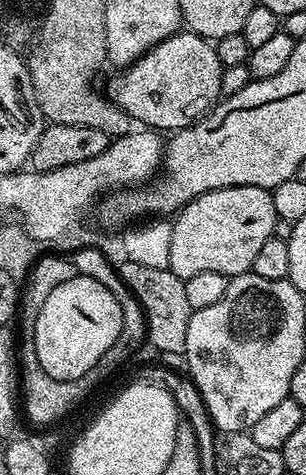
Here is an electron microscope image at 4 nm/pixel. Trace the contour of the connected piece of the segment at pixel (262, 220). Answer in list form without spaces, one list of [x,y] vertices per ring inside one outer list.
[[[234,185],[202,193],[174,218],[173,244],[169,247],[171,269],[184,279],[200,271],[221,271],[226,277],[238,277],[250,270],[257,250],[276,232],[275,225],[277,218],[269,189]]]

